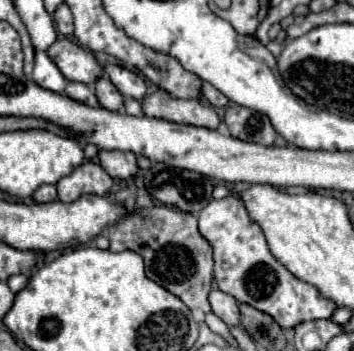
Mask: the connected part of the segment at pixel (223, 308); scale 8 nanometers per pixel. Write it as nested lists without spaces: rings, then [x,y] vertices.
[[[213,289],[209,293],[209,303],[213,307],[213,313],[217,317],[221,317],[229,327],[239,327],[241,325],[241,313],[239,313],[239,305],[237,301],[227,295],[227,293],[221,293],[219,289]]]

